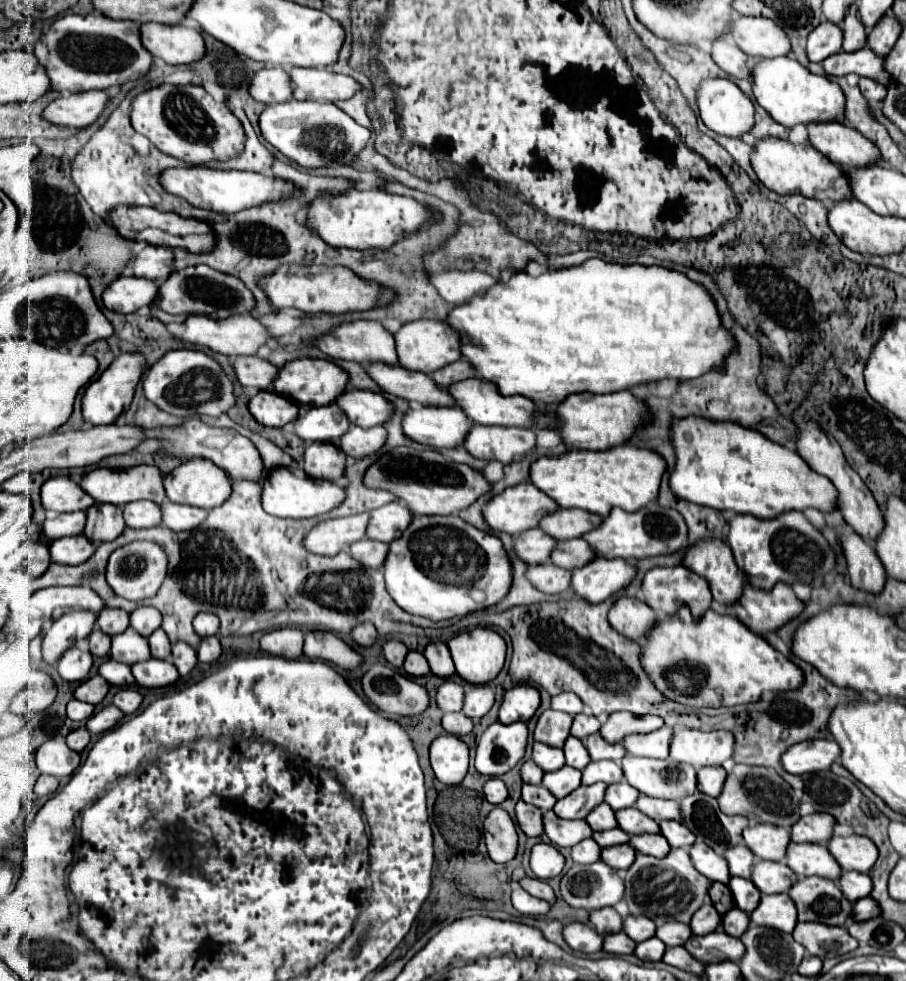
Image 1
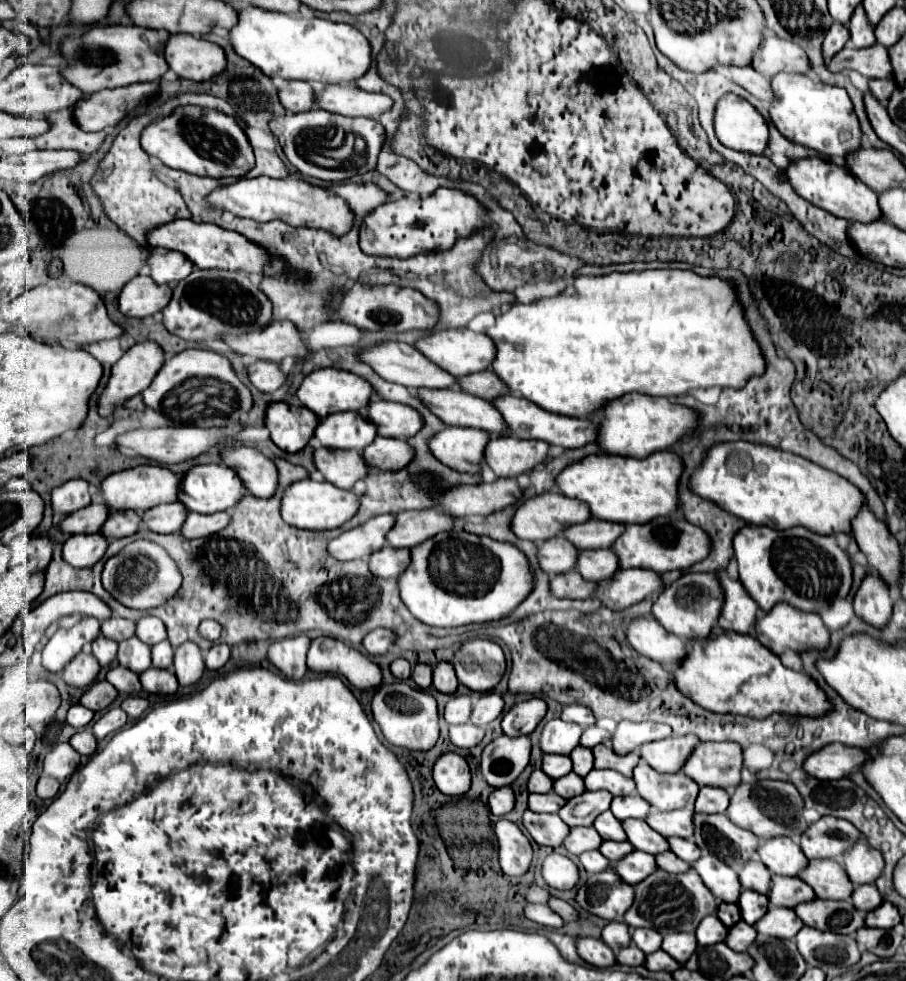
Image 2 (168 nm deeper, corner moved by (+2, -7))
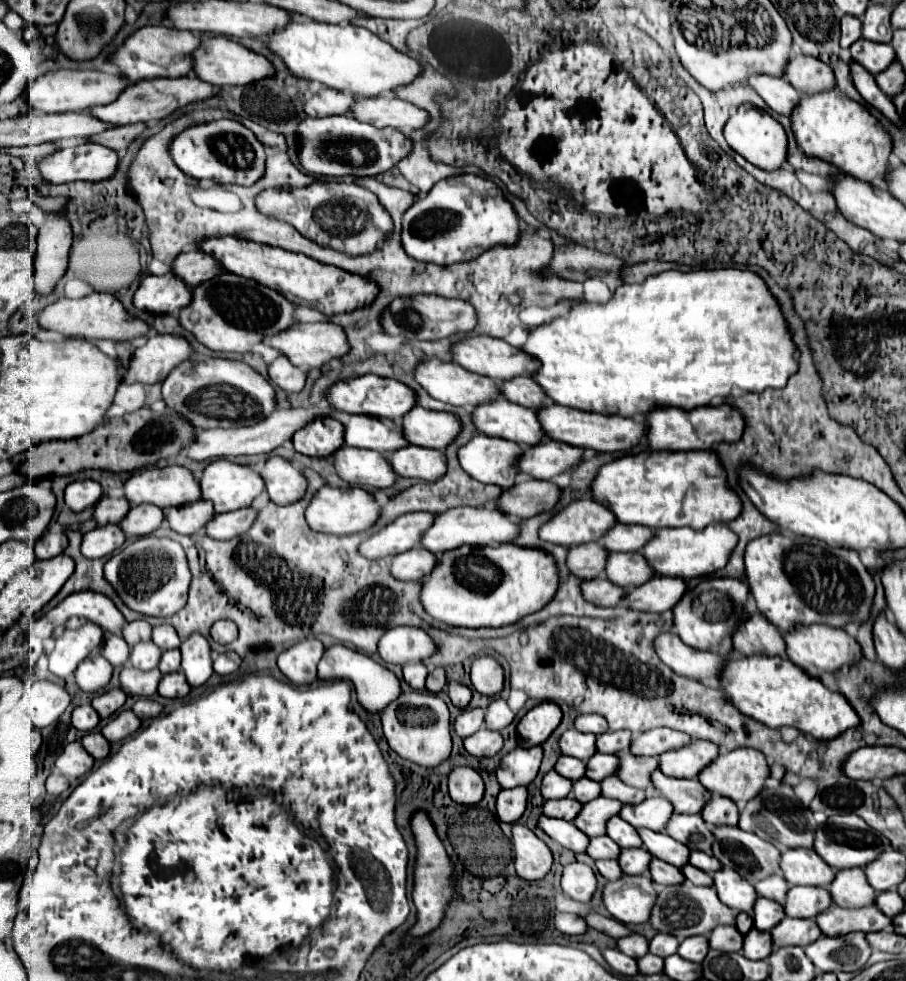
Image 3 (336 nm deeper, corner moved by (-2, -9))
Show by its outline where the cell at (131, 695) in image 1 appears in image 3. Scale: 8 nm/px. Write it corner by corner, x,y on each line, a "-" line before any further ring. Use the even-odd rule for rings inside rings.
139,698
135,704
133,704
133,712
137,718
141,720
149,720
149,718
155,718
159,716
163,710
163,706
155,700
149,700
149,698

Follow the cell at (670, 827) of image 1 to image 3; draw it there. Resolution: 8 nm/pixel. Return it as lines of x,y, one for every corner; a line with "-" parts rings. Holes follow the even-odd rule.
691,850
689,864
697,866
697,868
703,870
703,872
715,872
715,870
721,868
719,860
715,860
713,856
709,856
709,854
705,854
705,852
699,852
699,850

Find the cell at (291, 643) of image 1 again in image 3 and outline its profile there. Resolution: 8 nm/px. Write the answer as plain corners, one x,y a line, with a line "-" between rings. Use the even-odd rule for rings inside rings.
315,638
301,640
279,654
277,666
293,684
311,684
317,678
317,662
323,650
325,646

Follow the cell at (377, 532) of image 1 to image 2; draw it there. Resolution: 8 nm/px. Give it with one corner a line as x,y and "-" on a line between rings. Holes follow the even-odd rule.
427,508
427,510
407,510
395,516
397,522
393,530
387,534
389,546
393,548
411,548
419,546
425,540
433,538
439,532
453,530
455,518
445,514
443,510

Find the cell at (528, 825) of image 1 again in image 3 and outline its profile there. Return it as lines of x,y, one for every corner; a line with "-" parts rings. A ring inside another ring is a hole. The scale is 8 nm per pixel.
545,814
539,816
539,828
557,844
561,844
563,848
575,850
575,852
585,852
587,848
587,836
573,824
567,820
555,820
549,818

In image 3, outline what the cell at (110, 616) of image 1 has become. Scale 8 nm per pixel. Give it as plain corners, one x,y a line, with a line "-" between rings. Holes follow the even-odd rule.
135,620
135,622
125,624
121,634
123,634
123,638
129,646
135,646
137,642
151,640
151,624
145,622
145,620

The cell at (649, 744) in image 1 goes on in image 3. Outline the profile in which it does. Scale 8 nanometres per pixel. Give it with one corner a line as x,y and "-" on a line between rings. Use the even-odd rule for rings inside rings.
693,740
691,744
663,752
659,756
659,770
673,778
695,778
705,764
709,764
719,748
713,742

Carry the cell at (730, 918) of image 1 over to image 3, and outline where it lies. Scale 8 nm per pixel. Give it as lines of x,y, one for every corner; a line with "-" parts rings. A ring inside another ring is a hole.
753,928
751,932
747,932
747,936
743,940
741,954
747,956
749,960
765,960
771,954
771,950
773,950
771,934

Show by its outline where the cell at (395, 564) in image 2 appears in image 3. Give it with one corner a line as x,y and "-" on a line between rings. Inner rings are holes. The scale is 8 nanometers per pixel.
411,548
391,558
391,576
399,580
421,580
433,570
435,562
435,556
425,548

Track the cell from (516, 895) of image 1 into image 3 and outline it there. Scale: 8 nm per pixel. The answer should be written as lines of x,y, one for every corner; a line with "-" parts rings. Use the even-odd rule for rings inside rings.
557,912
555,914
555,928
563,934
569,934
569,936
575,936
575,934
583,934
587,930
585,926
585,920
577,914
561,914

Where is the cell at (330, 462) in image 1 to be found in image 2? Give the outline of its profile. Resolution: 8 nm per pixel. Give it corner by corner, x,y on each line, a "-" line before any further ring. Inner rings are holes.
317,448
313,460
325,480
339,488
349,490
357,480
363,480
369,474
369,466
357,450

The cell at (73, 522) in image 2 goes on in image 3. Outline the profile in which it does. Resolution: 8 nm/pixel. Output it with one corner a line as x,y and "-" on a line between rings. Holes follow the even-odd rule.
101,498
93,510
93,520
97,526
117,524
129,510
129,502
125,498

